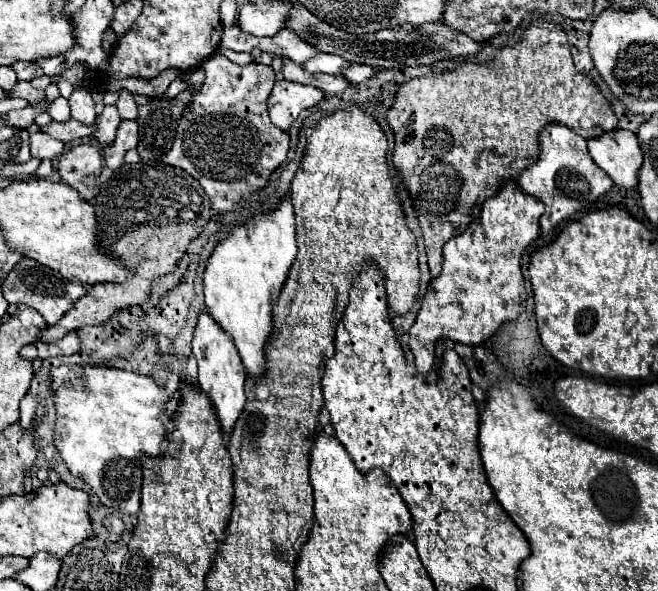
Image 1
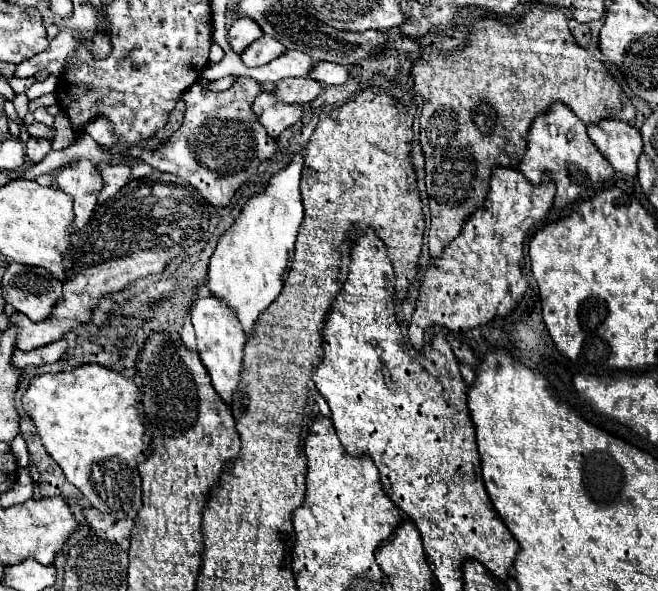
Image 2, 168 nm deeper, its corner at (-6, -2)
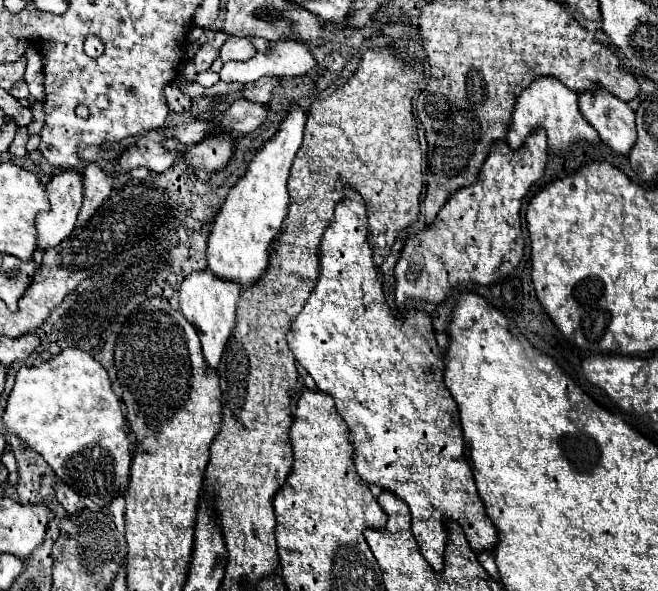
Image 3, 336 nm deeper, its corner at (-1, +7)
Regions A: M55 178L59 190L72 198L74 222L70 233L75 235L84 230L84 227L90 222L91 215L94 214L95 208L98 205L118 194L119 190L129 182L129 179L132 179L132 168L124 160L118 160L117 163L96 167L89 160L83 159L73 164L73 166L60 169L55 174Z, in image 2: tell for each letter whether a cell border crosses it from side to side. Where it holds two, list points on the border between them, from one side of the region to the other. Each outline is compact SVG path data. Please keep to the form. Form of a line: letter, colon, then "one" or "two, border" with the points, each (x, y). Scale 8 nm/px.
A: two, border (98, 167), (97, 171), (102, 181), (102, 186), (96, 198), (98, 204)

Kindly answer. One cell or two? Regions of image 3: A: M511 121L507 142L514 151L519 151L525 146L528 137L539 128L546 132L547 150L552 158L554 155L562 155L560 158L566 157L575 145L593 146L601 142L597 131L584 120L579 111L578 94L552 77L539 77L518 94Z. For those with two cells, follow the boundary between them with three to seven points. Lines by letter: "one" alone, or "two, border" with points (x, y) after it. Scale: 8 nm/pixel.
A: one

